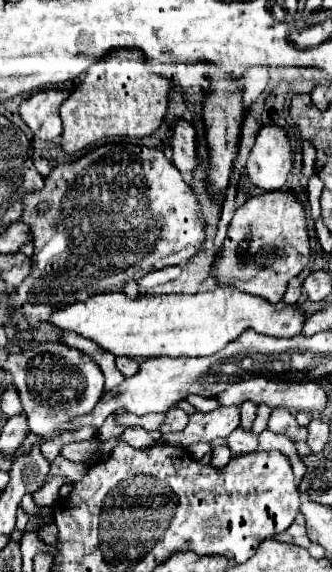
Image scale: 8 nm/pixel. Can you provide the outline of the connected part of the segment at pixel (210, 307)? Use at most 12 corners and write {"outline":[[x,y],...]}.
{"outline":[[236,288],[96,294],[50,322],[116,356],[208,356],[294,338],[298,306]]}

